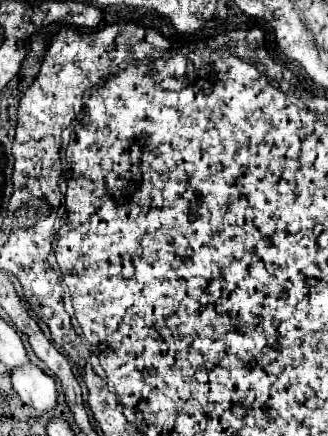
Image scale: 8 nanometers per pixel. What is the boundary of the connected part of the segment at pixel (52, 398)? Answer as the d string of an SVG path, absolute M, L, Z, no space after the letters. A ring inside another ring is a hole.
M34 364L16 366L10 370L12 386L24 404L38 412L50 412L56 406L56 382Z

